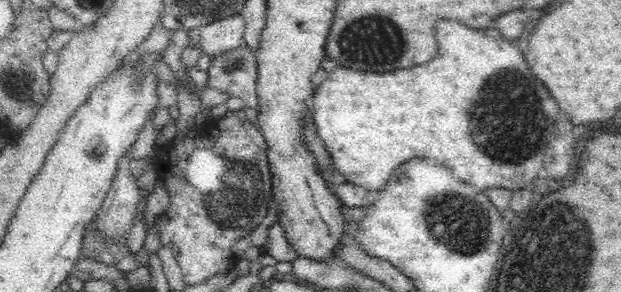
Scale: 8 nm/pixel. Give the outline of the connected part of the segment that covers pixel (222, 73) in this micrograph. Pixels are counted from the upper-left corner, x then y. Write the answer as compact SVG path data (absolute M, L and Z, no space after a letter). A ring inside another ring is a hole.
M246 44L237 50L224 52L210 60L207 87L242 99L247 107L257 108L256 84L258 69L256 55Z

